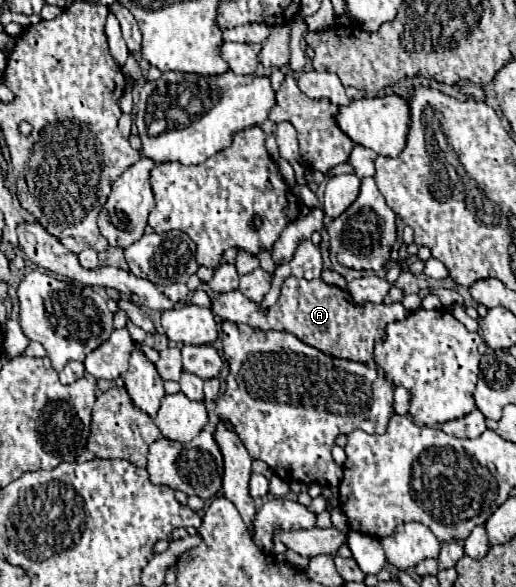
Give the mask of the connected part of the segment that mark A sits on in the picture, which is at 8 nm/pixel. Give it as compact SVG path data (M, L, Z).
M295 276L285 278L277 304L267 312L261 312L259 306L247 300L239 290L219 294L211 304L211 310L221 320L243 322L259 330L285 330L285 332L295 334L301 342L313 348L319 348L331 356L357 360L365 364L371 364L373 360L375 342L385 338L385 324L405 320L407 316L407 310L403 308L401 302L357 304L349 296L347 290L341 290L337 286L327 286L321 278L305 280L305 278L295 278Z

